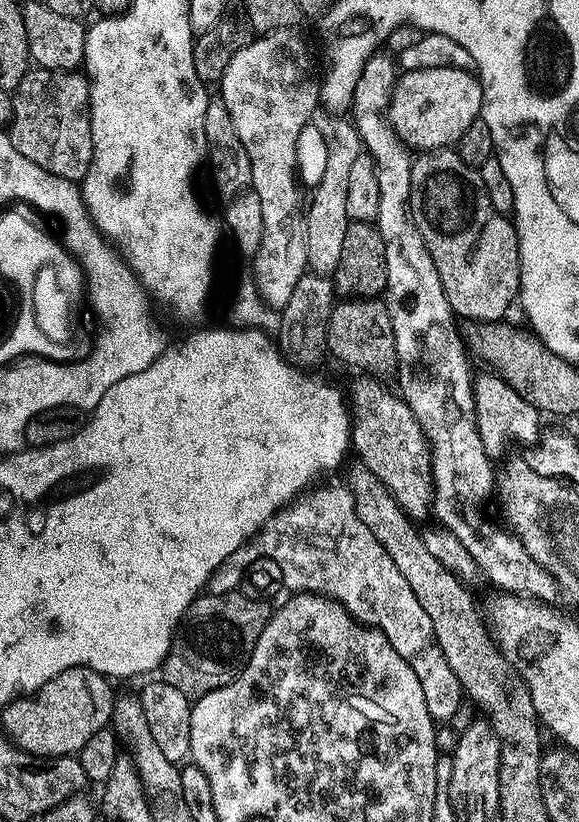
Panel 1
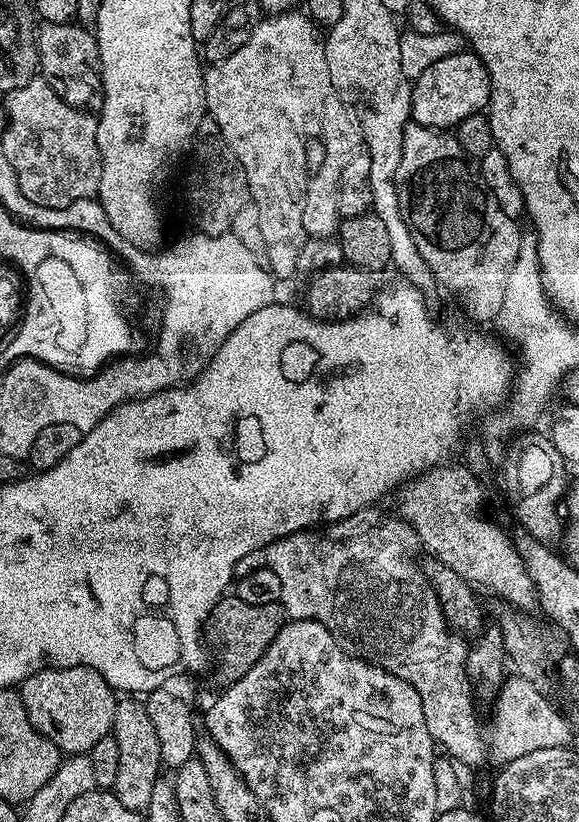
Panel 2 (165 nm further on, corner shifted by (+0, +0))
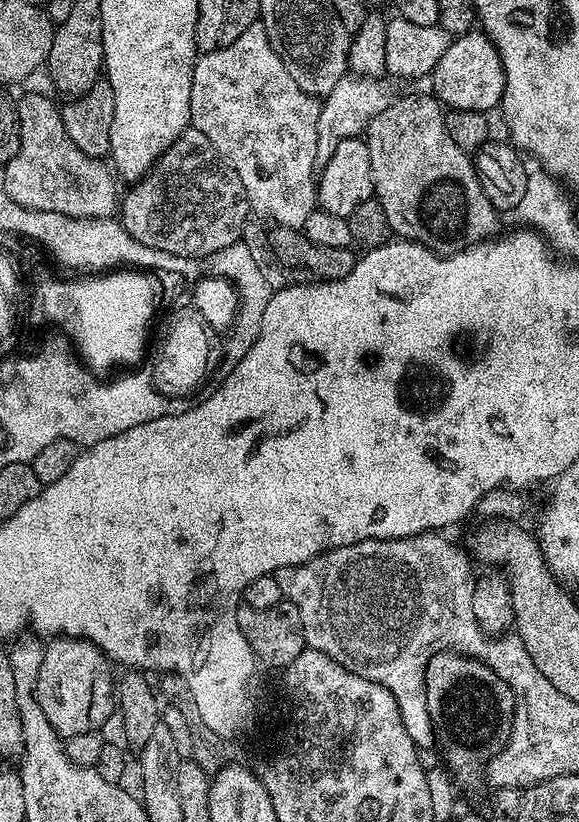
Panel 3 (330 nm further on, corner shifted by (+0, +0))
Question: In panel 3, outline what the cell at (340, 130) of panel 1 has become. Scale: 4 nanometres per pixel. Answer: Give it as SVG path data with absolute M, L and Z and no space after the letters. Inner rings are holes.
M345 74L344 77L330 90L330 94L323 97L320 113L318 114L318 154L316 155L317 169L324 168L326 162L330 162L330 154L334 154L334 146L338 146L340 140L354 140L365 135L368 124L386 106L390 106L394 99L392 88L384 78L373 78L359 74Z

